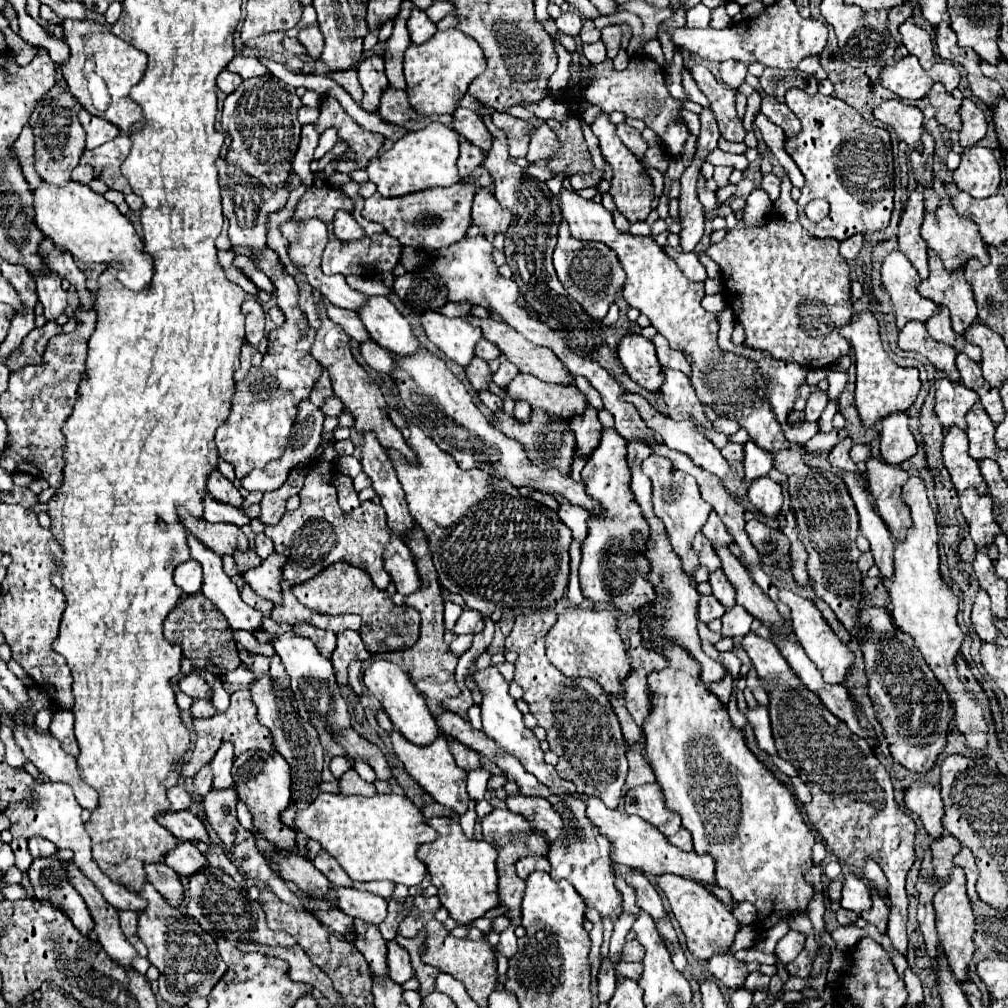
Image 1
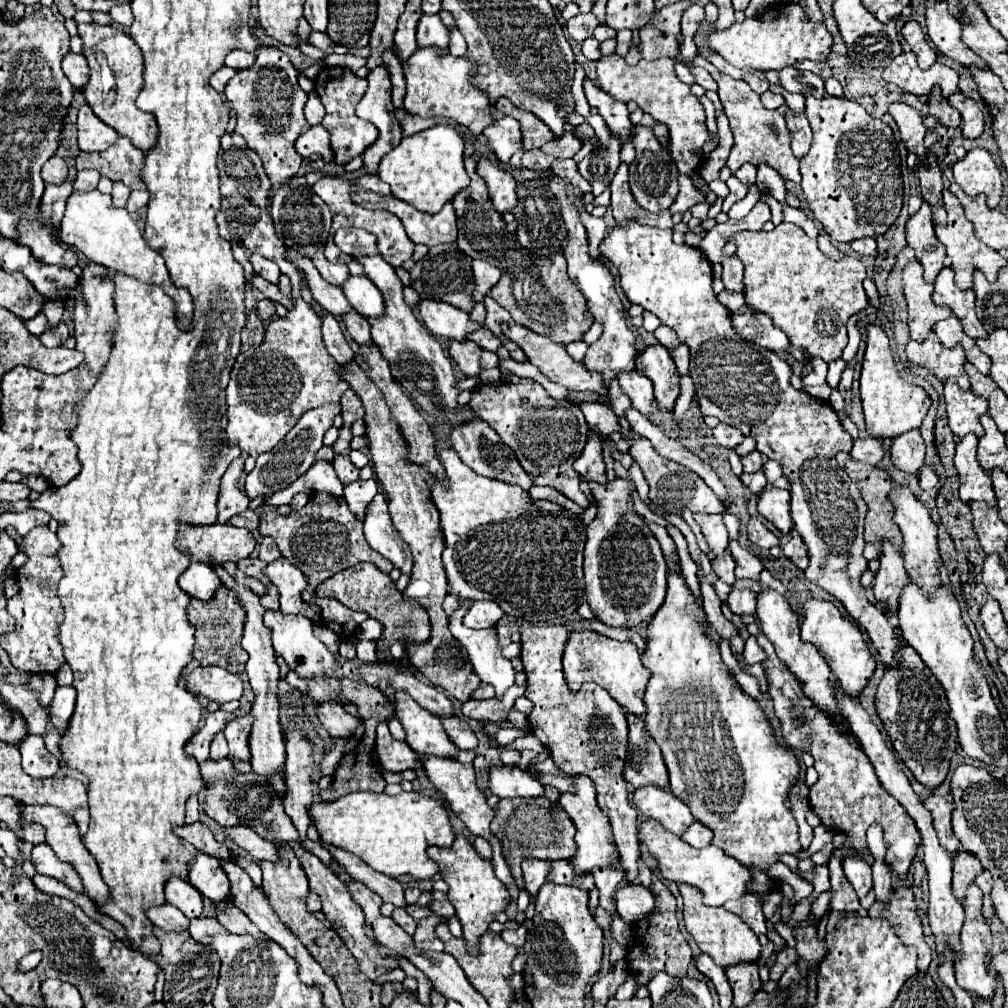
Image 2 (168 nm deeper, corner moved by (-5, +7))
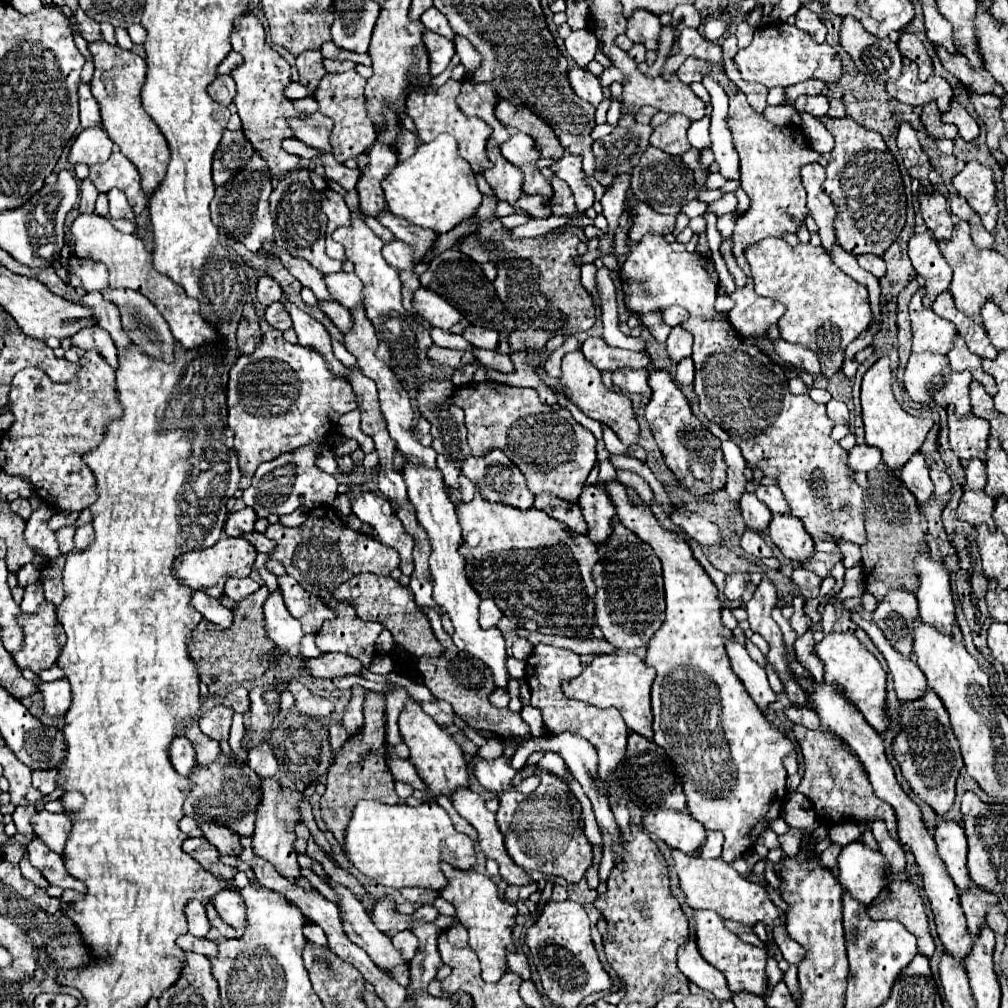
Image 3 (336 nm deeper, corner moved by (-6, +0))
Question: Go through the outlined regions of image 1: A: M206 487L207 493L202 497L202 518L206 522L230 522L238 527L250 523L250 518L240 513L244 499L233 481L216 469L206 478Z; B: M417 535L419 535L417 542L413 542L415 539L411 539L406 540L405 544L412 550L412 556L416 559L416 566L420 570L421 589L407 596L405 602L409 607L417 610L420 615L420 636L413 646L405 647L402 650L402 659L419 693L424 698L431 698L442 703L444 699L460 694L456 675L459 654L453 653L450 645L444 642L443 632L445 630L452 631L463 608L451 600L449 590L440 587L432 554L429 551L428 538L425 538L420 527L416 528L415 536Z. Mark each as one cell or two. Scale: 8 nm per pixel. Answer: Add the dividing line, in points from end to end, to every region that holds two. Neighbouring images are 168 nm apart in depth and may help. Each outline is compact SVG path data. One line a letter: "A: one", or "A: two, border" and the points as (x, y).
A: two, border (207, 493), (224, 503), (238, 508)
B: two, border (442, 589), (443, 626), (446, 629)

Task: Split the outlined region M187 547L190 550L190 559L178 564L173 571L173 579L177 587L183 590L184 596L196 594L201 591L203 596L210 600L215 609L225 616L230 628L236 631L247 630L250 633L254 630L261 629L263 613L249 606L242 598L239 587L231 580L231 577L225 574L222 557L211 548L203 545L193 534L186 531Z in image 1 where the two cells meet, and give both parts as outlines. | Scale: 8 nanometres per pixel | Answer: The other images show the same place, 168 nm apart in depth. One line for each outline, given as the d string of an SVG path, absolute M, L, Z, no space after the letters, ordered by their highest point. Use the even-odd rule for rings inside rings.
M186 531L186 540L187 547L190 550L190 559L196 560L202 567L201 593L203 593L203 596L205 596L207 600L210 600L212 605L215 606L215 609L225 616L231 629L236 631L247 630L250 633L254 630L261 629L261 620L264 618L263 613L249 606L249 604L241 598L239 587L231 580L231 577L229 578L229 576L225 574L222 557L216 552L213 552L208 546L203 545L203 543L195 538L193 534L190 534L189 531Z
M189 559L175 567L173 579L177 587L183 590L184 596L196 594L201 591L202 567L196 560Z

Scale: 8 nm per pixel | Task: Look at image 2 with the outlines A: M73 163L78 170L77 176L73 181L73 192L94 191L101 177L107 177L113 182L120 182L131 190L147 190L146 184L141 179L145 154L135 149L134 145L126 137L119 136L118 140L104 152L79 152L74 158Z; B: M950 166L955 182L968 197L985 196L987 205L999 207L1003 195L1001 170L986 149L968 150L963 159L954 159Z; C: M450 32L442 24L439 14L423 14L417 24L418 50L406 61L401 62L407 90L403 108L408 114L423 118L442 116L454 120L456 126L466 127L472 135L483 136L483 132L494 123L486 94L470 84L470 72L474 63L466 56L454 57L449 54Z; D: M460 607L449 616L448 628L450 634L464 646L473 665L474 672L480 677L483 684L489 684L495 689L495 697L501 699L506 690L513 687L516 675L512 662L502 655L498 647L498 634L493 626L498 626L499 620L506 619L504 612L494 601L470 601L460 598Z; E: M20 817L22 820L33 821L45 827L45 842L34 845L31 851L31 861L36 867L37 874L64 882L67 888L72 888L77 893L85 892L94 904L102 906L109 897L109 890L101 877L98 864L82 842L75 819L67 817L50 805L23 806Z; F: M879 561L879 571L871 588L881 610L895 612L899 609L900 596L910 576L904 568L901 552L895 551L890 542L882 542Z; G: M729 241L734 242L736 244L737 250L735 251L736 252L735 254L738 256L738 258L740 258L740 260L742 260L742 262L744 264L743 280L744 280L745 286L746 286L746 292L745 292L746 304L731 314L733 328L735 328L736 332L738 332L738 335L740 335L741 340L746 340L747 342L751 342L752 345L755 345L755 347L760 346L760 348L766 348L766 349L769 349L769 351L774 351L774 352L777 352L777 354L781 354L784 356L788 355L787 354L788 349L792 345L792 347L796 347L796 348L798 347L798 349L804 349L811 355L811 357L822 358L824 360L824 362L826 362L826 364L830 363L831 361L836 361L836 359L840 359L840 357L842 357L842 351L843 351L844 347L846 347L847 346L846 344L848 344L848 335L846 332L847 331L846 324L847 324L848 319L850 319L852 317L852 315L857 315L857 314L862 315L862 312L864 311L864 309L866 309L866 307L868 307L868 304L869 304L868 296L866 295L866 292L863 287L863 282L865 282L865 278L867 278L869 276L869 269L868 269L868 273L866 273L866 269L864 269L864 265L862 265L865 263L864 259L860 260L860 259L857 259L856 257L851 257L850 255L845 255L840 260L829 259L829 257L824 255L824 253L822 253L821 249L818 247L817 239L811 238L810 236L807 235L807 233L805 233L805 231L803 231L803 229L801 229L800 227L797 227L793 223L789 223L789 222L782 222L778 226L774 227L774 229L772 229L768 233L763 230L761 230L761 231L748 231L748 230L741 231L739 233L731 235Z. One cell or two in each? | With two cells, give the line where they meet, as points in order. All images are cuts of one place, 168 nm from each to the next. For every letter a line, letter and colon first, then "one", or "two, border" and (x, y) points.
A: two, border (78, 171), (93, 168), (101, 176)
B: one
C: two, border (419, 48), (432, 46), (442, 55), (448, 53)
D: two, border (473, 601), (465, 612), (462, 622), (474, 629), (489, 628)
E: two, border (45, 841), (58, 857), (68, 862), (75, 869), (81, 878), (85, 891)
F: one
G: two, border (746, 304), (767, 314), (785, 335), (790, 345)

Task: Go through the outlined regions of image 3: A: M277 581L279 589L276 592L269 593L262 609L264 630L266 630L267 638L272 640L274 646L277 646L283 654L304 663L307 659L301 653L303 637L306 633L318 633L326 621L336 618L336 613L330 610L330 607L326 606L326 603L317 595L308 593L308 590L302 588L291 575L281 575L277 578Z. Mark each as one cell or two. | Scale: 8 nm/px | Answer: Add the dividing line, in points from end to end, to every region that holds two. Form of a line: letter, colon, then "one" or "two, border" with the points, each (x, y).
A: two, border (278, 589), (282, 595), (284, 606), (300, 622), (301, 627), (306, 632)

